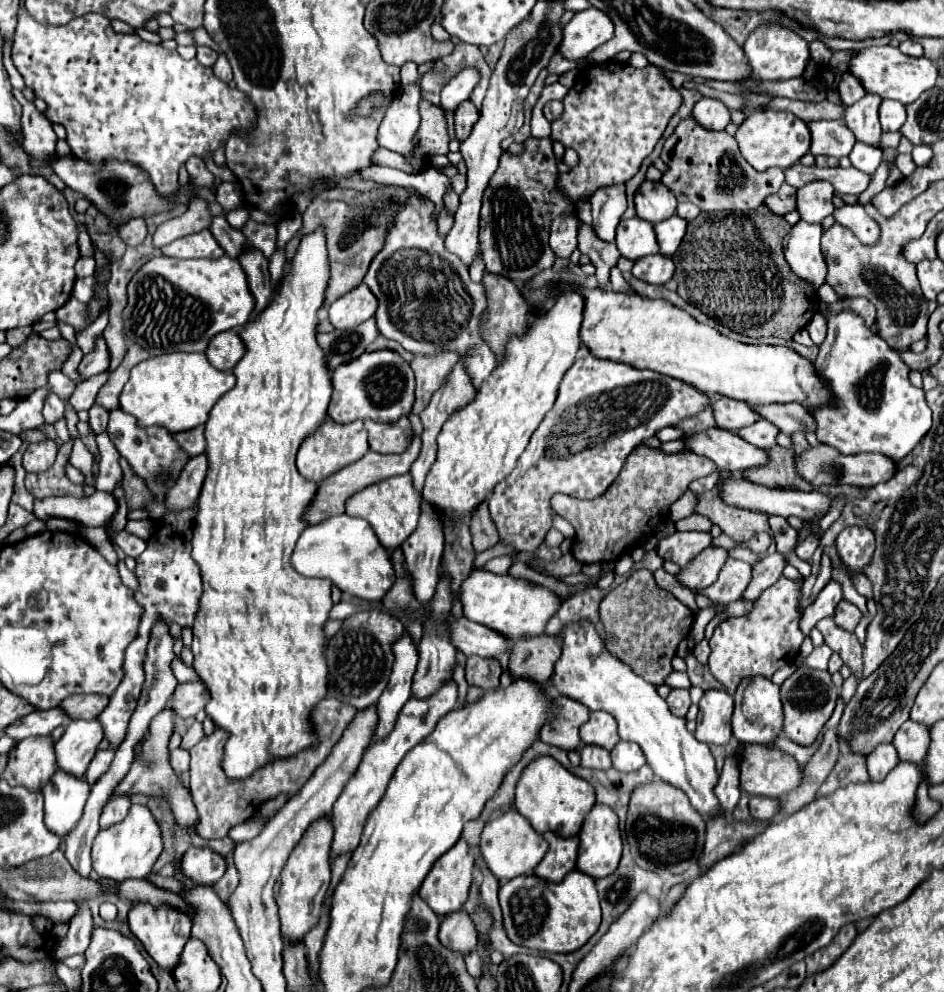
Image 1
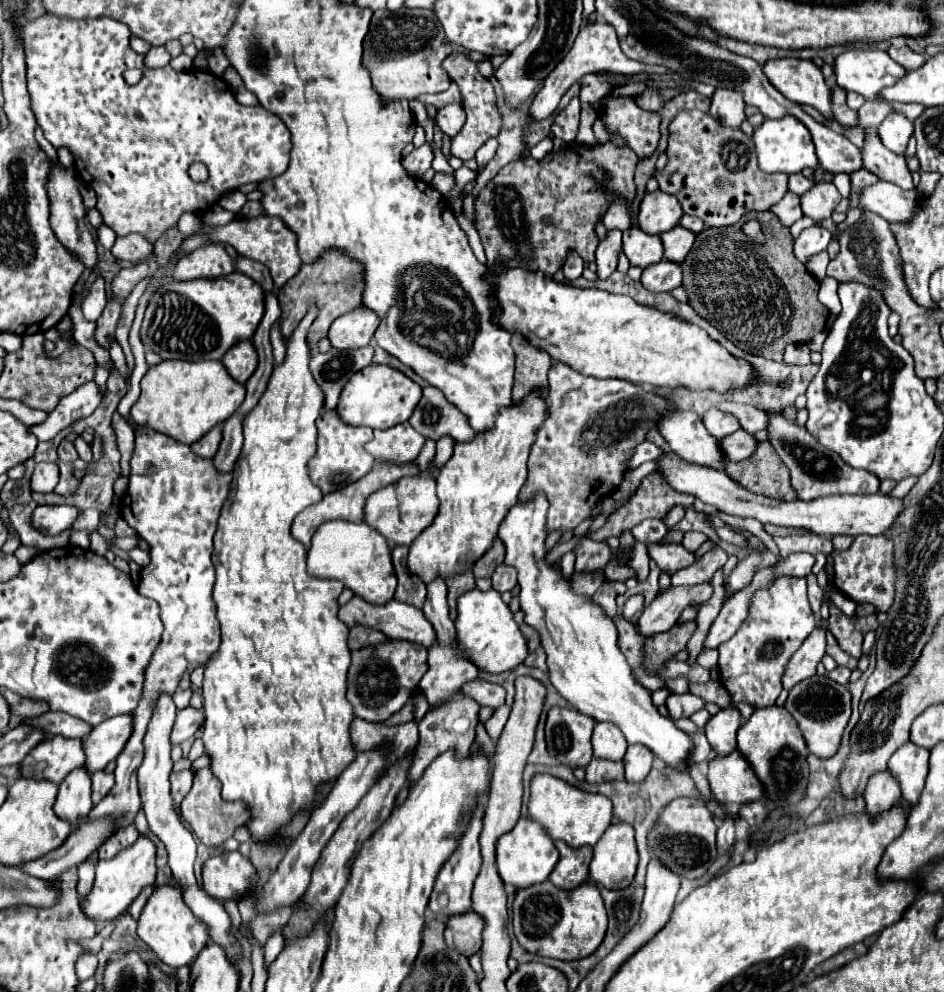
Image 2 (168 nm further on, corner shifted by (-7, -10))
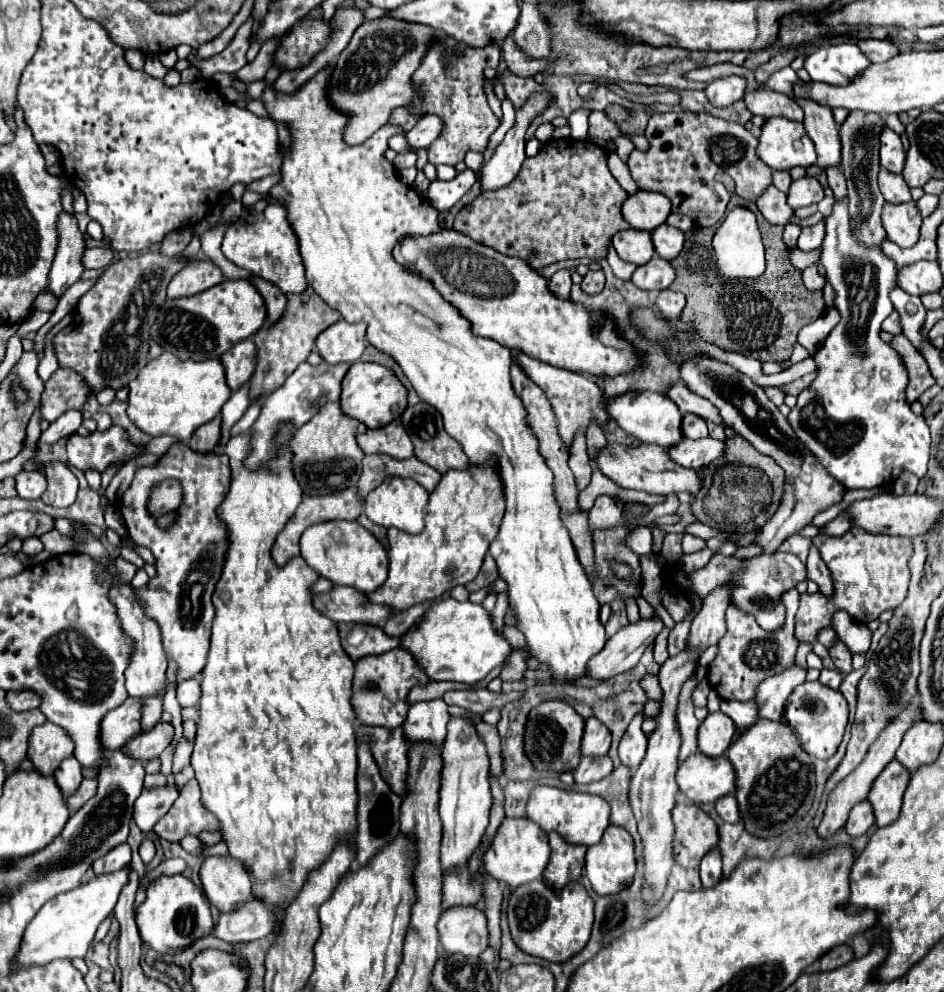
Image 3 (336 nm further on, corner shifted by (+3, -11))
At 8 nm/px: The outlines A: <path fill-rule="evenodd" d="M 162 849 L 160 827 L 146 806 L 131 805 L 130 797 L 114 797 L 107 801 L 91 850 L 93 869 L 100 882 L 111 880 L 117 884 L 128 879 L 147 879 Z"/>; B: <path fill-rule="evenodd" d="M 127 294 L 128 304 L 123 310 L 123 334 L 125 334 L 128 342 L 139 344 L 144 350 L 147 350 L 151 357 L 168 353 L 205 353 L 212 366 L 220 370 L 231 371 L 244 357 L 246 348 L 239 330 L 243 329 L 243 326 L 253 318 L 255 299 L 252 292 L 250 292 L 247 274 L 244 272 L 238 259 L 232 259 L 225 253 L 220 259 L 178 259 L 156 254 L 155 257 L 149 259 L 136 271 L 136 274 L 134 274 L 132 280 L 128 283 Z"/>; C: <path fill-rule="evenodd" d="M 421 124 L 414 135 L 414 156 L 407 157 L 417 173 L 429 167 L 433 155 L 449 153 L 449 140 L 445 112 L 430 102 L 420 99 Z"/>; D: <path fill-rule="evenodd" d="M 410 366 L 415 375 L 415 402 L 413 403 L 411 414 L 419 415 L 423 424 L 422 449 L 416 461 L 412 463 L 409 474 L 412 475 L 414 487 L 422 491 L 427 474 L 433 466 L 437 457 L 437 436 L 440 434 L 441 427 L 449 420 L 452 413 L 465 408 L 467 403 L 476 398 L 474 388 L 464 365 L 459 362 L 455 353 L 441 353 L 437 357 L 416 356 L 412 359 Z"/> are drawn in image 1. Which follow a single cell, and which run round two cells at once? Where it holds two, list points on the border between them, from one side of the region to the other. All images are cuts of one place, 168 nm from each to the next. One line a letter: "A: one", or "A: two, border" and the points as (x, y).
A: two, border (131, 805), (121, 821), (110, 825), (106, 829), (99, 830)
B: two, border (238, 330), (232, 328), (218, 333), (208, 343), (205, 352)
C: one
D: two, border (458, 360), (453, 365), (446, 381), (431, 396), (430, 401), (420, 414)

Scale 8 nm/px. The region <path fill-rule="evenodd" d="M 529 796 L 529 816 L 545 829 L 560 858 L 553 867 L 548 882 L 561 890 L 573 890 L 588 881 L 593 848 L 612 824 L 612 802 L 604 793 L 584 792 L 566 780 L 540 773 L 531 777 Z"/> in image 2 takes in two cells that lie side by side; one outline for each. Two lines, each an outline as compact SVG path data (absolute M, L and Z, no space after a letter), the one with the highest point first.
M540 773L531 777L529 816L545 829L554 841L563 841L570 848L595 846L612 824L612 802L604 793L584 792L566 780Z
M554 841L560 858L553 867L548 882L561 890L573 890L588 881L590 863L593 858L592 846L570 848L563 841Z

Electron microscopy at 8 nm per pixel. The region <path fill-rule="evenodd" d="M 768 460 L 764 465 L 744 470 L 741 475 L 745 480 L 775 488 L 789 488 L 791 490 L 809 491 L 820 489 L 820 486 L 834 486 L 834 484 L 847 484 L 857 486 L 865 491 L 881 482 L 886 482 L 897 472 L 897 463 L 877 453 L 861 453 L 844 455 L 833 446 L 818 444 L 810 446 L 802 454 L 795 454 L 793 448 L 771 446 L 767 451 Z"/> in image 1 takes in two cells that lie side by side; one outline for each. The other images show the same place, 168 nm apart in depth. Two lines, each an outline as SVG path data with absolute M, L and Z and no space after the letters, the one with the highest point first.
M818 444L810 446L802 454L795 454L795 470L800 479L809 482L813 489L820 489L820 486L834 486L834 484L847 484L857 486L865 491L873 488L881 482L886 482L897 472L897 463L877 453L861 453L854 455L844 455L833 446Z
M771 446L767 451L768 460L764 465L744 470L741 475L745 480L775 488L809 491L813 486L797 476L795 470L795 452L793 448Z

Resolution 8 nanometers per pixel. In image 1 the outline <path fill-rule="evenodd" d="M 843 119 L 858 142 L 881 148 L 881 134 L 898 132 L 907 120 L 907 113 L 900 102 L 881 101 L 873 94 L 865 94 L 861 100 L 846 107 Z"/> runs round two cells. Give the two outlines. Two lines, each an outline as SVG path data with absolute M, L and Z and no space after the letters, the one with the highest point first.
M865 94L861 100L847 106L843 116L845 126L851 130L858 142L881 148L883 130L879 121L881 99L873 94Z
M892 100L881 101L879 121L883 132L898 132L907 120L905 106Z

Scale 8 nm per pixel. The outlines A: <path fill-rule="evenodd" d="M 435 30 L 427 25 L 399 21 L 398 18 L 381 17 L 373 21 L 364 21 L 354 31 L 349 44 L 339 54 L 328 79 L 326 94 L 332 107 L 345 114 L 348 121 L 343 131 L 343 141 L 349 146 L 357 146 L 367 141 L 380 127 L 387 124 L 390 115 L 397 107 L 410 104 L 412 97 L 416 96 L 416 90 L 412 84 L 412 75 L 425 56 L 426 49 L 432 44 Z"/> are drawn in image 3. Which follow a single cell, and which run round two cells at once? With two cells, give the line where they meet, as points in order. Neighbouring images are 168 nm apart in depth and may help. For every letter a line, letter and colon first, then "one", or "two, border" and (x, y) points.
A: one

